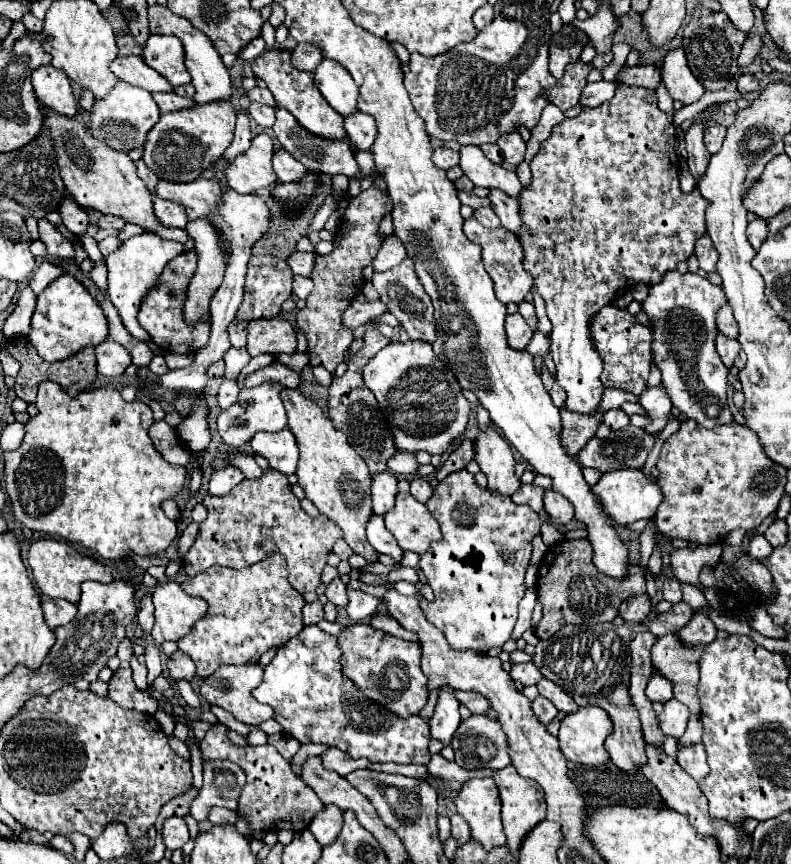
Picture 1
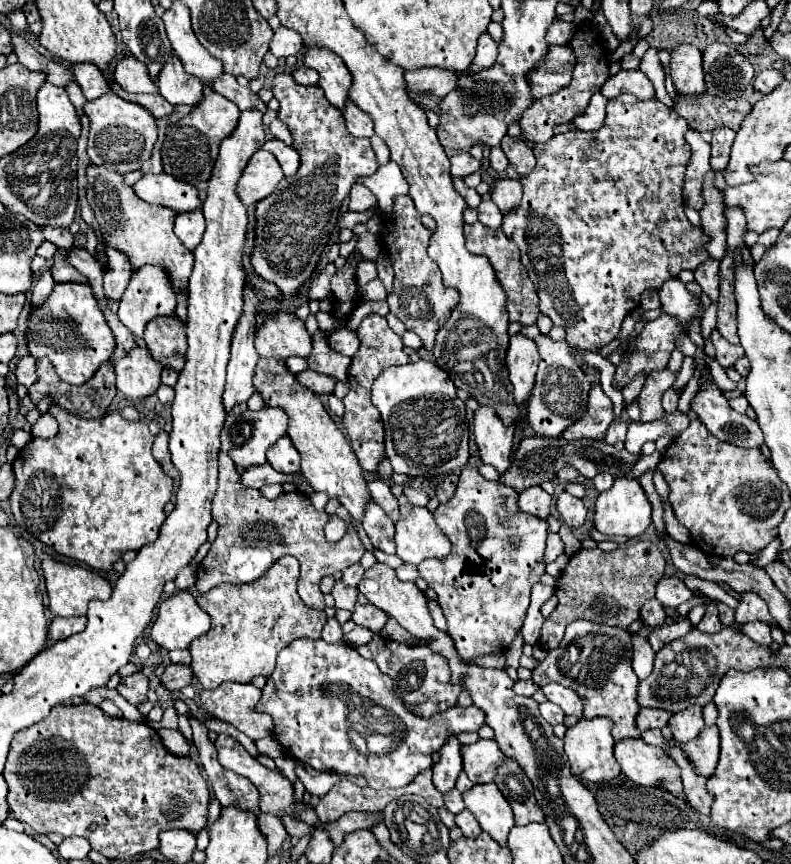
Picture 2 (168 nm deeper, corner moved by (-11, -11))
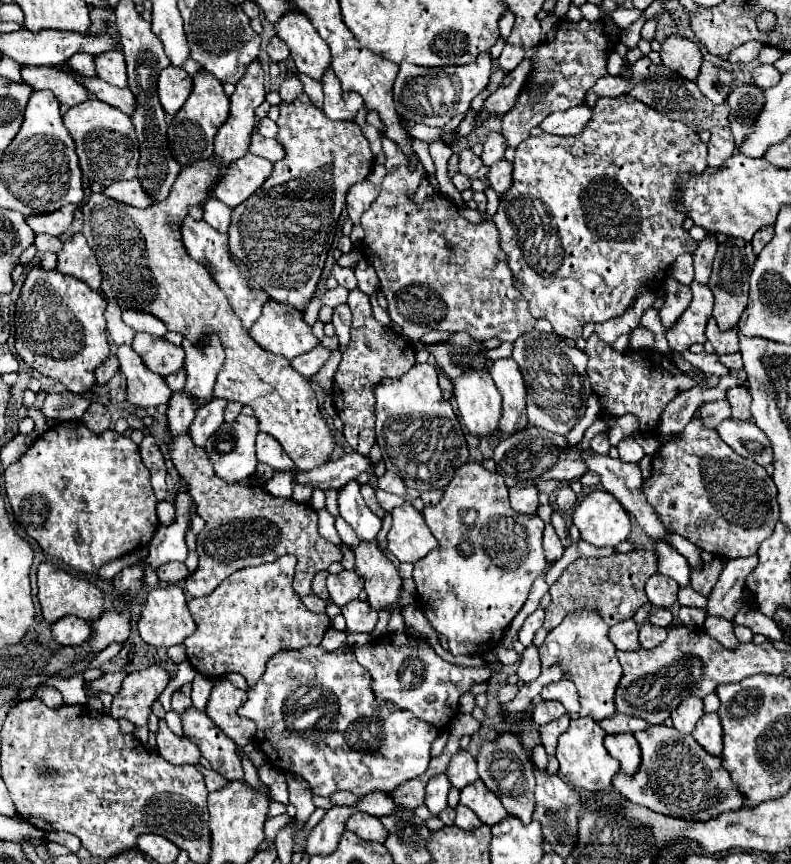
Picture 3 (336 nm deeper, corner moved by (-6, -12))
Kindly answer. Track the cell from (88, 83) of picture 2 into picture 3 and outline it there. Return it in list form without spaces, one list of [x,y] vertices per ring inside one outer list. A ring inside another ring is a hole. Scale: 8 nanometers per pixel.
[[[76,53],[74,57],[70,57],[68,61],[70,69],[84,75],[84,77],[96,77],[94,73],[94,57],[90,53]]]

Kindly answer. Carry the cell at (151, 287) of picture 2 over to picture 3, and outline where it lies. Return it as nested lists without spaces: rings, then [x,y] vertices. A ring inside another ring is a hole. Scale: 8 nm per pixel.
[[[124,309],[122,321],[128,327],[132,327],[136,333],[150,333],[150,335],[164,337],[168,332],[160,319],[156,319],[150,313],[140,313],[140,311],[134,311],[134,309]]]

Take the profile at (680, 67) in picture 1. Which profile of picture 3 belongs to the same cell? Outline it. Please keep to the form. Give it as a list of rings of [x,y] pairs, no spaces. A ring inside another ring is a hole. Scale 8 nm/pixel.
[[[670,35],[660,49],[660,57],[664,61],[664,65],[672,71],[676,71],[678,75],[694,81],[698,77],[700,65],[702,65],[702,53],[700,47],[682,37],[682,35]]]

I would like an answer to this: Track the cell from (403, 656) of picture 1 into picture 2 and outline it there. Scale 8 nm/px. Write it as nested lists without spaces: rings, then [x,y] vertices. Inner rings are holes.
[[[373,636],[373,640],[361,646],[359,652],[363,654],[363,658],[373,660],[381,672],[393,678],[393,688],[397,696],[401,696],[405,708],[409,712],[415,712],[415,716],[429,718],[457,704],[457,696],[463,688],[459,684],[451,684],[447,660],[441,654],[431,652],[427,646],[407,646],[395,640],[387,640],[383,636]]]

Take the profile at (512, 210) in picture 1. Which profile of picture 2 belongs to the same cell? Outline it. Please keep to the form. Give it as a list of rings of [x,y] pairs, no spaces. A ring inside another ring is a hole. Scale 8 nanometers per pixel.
[[[503,178],[495,190],[491,192],[493,202],[497,204],[497,208],[503,214],[509,214],[513,208],[519,206],[521,200],[521,182],[519,180],[511,180],[511,178]]]

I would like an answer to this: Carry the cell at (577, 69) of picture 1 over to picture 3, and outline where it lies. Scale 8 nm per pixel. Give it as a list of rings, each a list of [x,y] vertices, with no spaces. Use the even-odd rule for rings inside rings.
[[[562,19],[552,41],[540,43],[536,47],[536,55],[532,61],[532,71],[518,95],[514,107],[502,117],[502,135],[508,141],[508,147],[520,145],[530,137],[530,129],[538,127],[550,113],[570,109],[584,103],[584,95],[588,89],[606,73],[608,55],[614,51],[614,41],[606,35],[602,21],[568,21]]]

